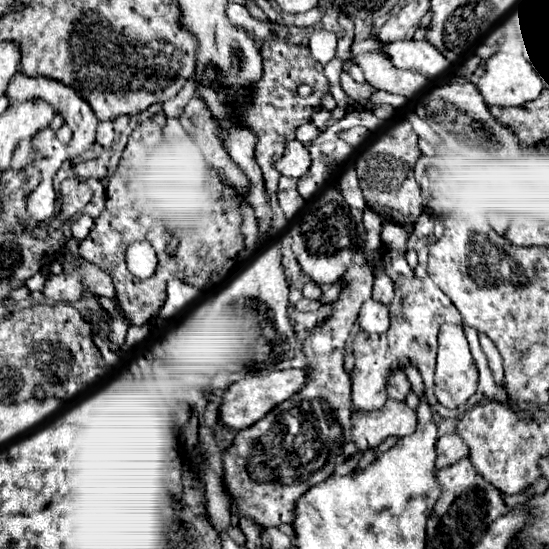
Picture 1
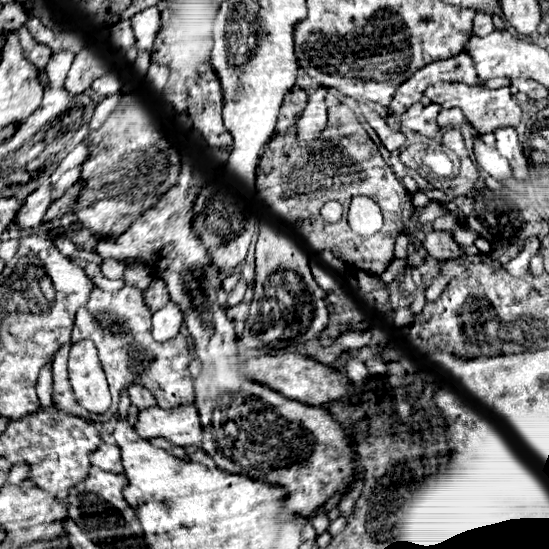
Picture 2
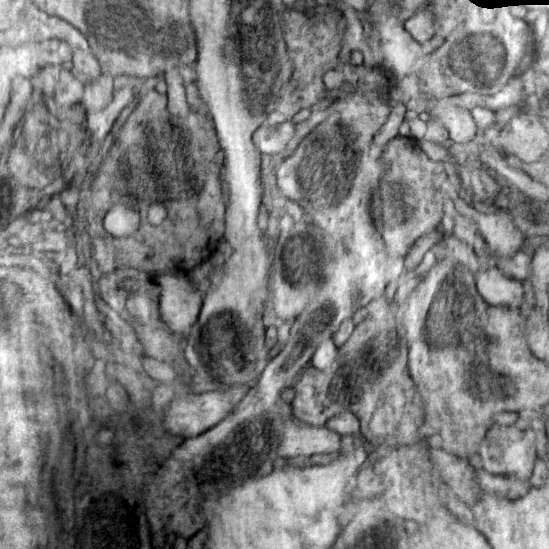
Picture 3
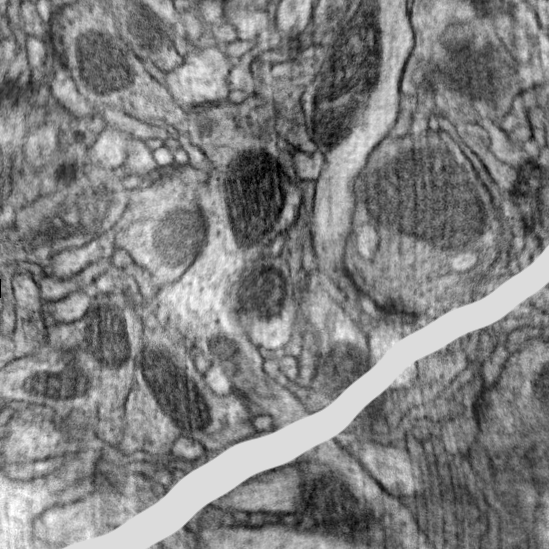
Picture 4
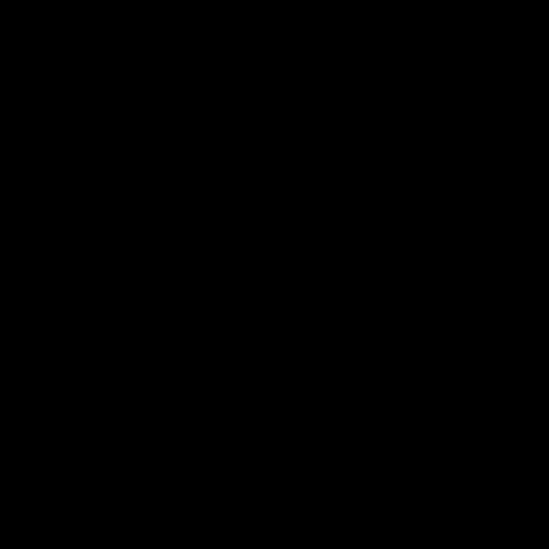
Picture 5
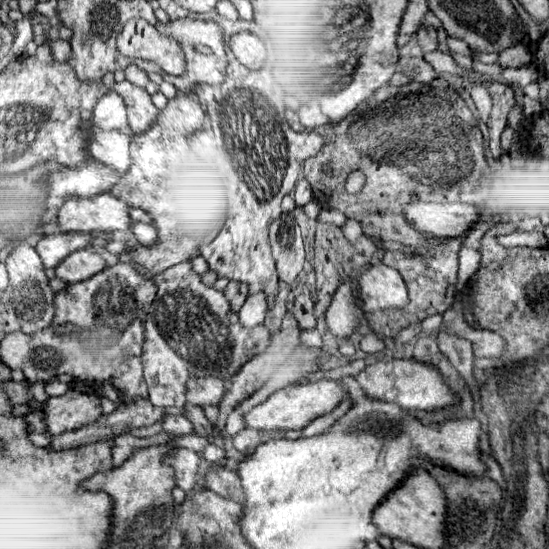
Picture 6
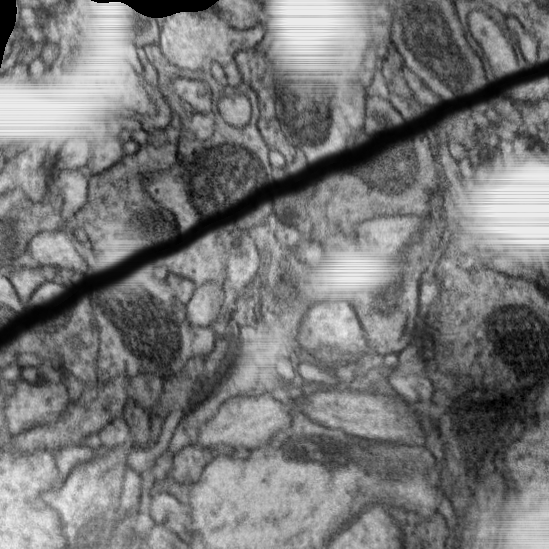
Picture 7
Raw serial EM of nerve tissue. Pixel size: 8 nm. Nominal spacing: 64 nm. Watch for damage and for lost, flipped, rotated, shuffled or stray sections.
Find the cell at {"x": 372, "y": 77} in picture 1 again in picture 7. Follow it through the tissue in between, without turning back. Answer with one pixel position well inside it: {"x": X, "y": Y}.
{"x": 74, "y": 152}

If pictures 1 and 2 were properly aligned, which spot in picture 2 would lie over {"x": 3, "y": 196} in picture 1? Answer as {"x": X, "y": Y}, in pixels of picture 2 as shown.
{"x": 480, "y": 149}

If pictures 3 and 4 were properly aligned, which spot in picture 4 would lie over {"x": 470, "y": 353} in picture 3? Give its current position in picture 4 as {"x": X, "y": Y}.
{"x": 84, "y": 362}

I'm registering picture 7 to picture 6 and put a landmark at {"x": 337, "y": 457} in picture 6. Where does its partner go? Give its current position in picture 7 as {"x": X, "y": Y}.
{"x": 287, "y": 482}

